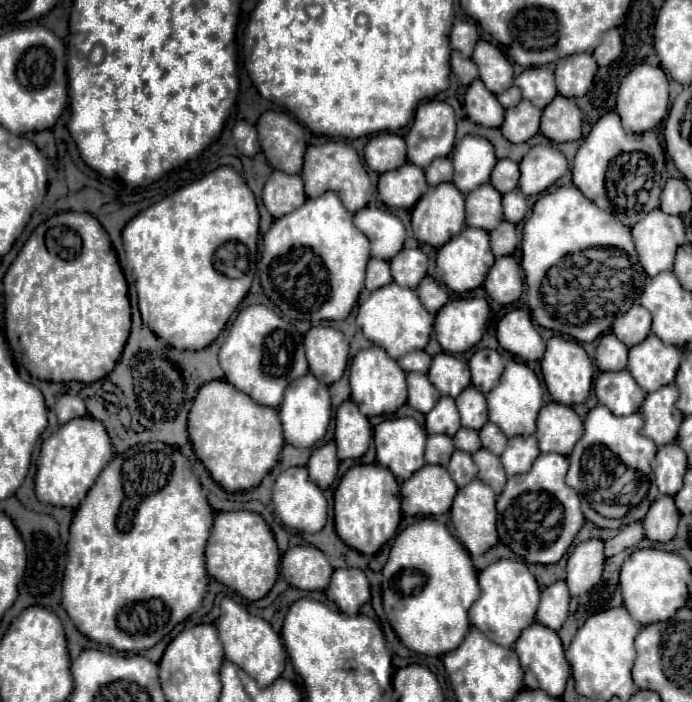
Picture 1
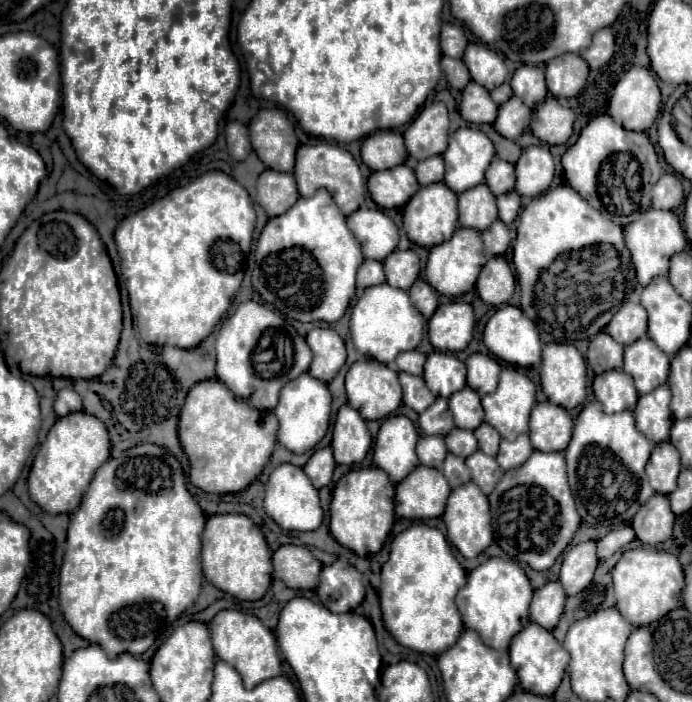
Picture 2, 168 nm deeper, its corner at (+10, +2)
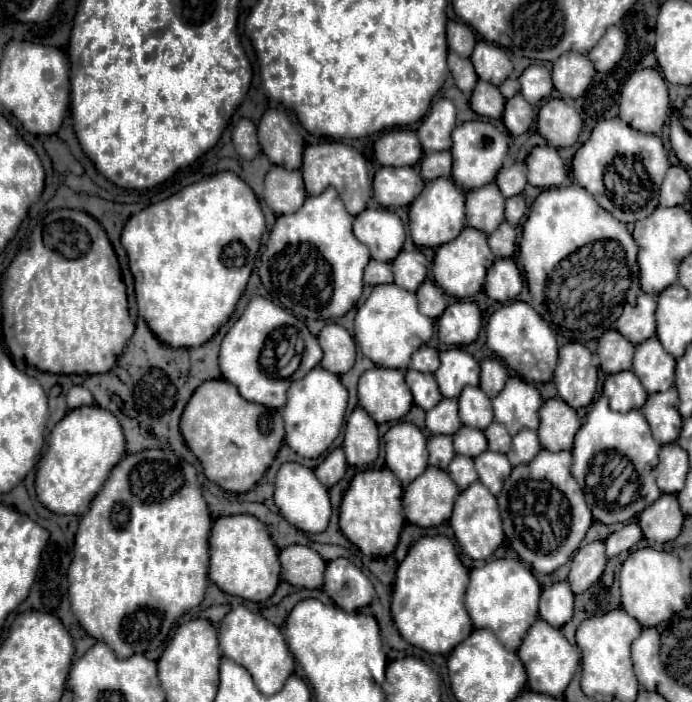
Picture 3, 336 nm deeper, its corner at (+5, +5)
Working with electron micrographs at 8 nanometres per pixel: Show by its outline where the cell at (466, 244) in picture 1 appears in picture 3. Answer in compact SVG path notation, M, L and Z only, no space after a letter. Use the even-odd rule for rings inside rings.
M465 227L461 231L461 235L445 245L441 245L435 253L435 261L433 261L433 277L435 283L449 295L457 297L457 299L465 299L465 297L473 297L483 289L485 283L485 273L489 269L489 265L493 263L493 253L489 251L487 245L487 235L483 231L477 231L473 227Z

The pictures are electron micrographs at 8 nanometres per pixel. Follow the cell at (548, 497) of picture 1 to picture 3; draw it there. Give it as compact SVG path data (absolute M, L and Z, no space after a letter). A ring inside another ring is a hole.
M541 449L531 463L517 465L511 471L503 491L497 495L505 539L539 573L553 573L565 565L593 523L583 491L577 487L569 467L571 451L553 453Z

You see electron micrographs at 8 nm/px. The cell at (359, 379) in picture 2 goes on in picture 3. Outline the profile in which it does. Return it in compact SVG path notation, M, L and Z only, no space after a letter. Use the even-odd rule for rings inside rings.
M373 367L359 377L359 407L377 423L399 421L411 403L413 397L401 369Z

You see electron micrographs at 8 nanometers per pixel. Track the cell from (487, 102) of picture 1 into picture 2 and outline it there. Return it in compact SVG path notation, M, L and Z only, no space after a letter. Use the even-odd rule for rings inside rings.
M470 82L462 90L462 100L460 100L458 110L462 118L472 124L492 124L496 120L498 106L490 98L490 92L484 90L484 86Z

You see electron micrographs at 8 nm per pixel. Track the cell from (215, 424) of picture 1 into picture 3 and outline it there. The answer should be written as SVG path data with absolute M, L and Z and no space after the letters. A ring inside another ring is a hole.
M213 379L199 385L189 399L181 417L181 433L211 483L231 493L247 493L273 463L285 437L285 423L281 411L245 401L229 381Z

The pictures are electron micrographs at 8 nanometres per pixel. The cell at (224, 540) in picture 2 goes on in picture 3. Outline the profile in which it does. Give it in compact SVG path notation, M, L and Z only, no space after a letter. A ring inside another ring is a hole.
M227 515L213 523L209 537L209 579L225 593L247 601L267 601L279 585L279 549L275 547L267 527L253 515Z

